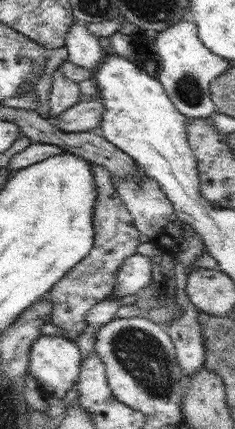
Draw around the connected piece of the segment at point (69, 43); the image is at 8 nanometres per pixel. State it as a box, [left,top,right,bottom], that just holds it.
[65,22,107,72]

